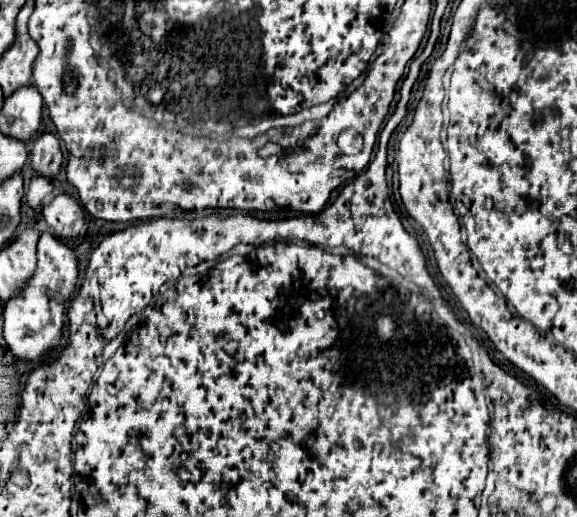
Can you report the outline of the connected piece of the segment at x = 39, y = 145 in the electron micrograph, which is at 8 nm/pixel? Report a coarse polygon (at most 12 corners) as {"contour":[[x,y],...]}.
{"contour":[[49,132],[33,142],[33,170],[55,178],[63,154],[59,140]]}

